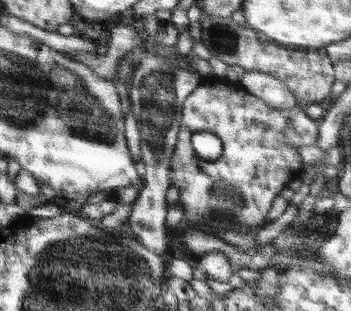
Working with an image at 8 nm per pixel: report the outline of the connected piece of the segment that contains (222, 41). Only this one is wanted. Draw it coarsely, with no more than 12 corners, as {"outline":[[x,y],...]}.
{"outline":[[231,16],[200,20],[211,57],[282,80],[303,107],[327,104],[324,48],[285,47]]}

